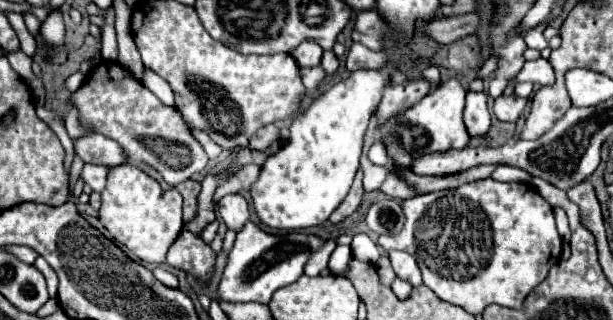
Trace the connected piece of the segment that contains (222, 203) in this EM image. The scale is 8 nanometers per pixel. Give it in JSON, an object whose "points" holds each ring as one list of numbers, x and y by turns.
{"points":[[227,194,219,200,219,214,227,228,239,232,249,222,249,204,241,194]]}

